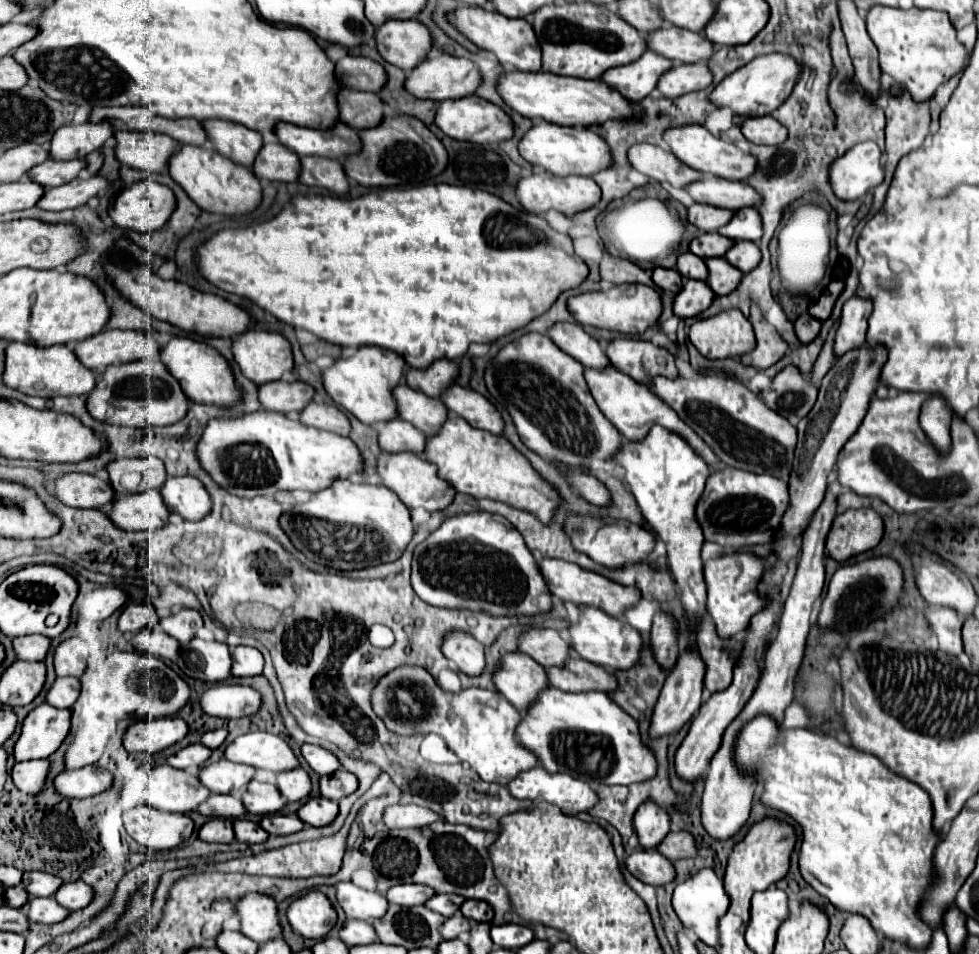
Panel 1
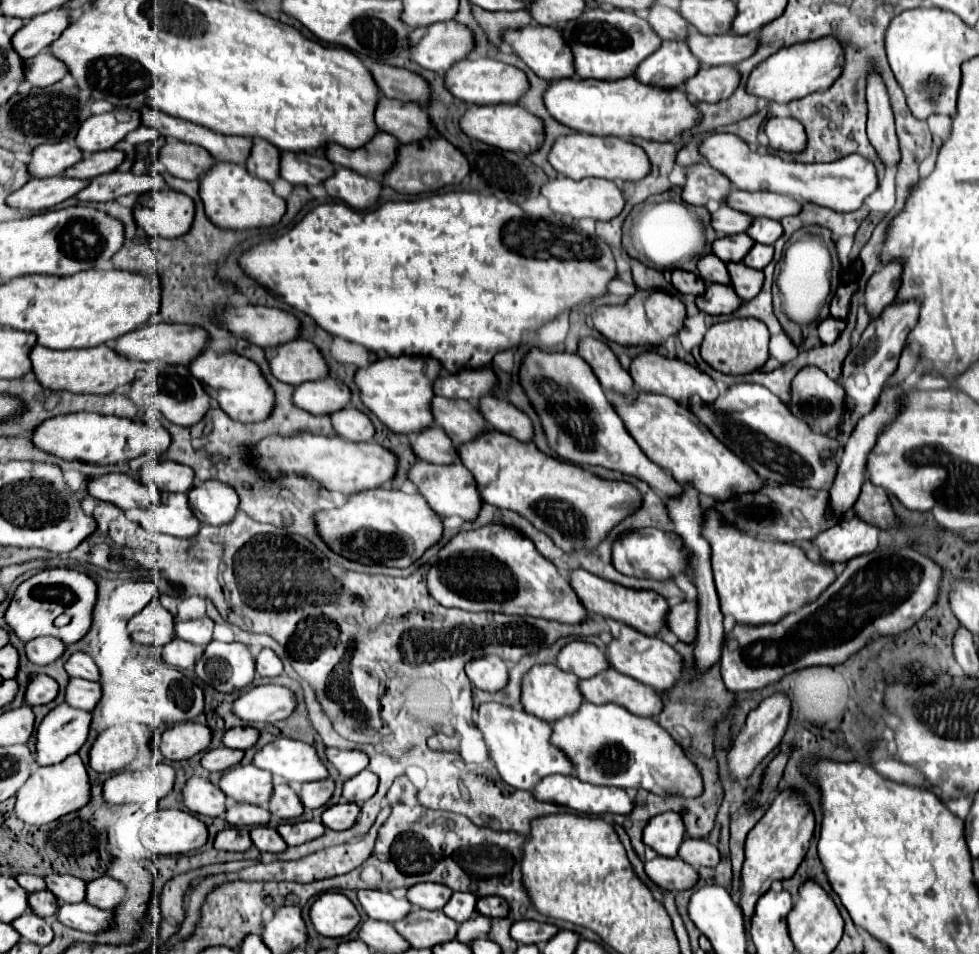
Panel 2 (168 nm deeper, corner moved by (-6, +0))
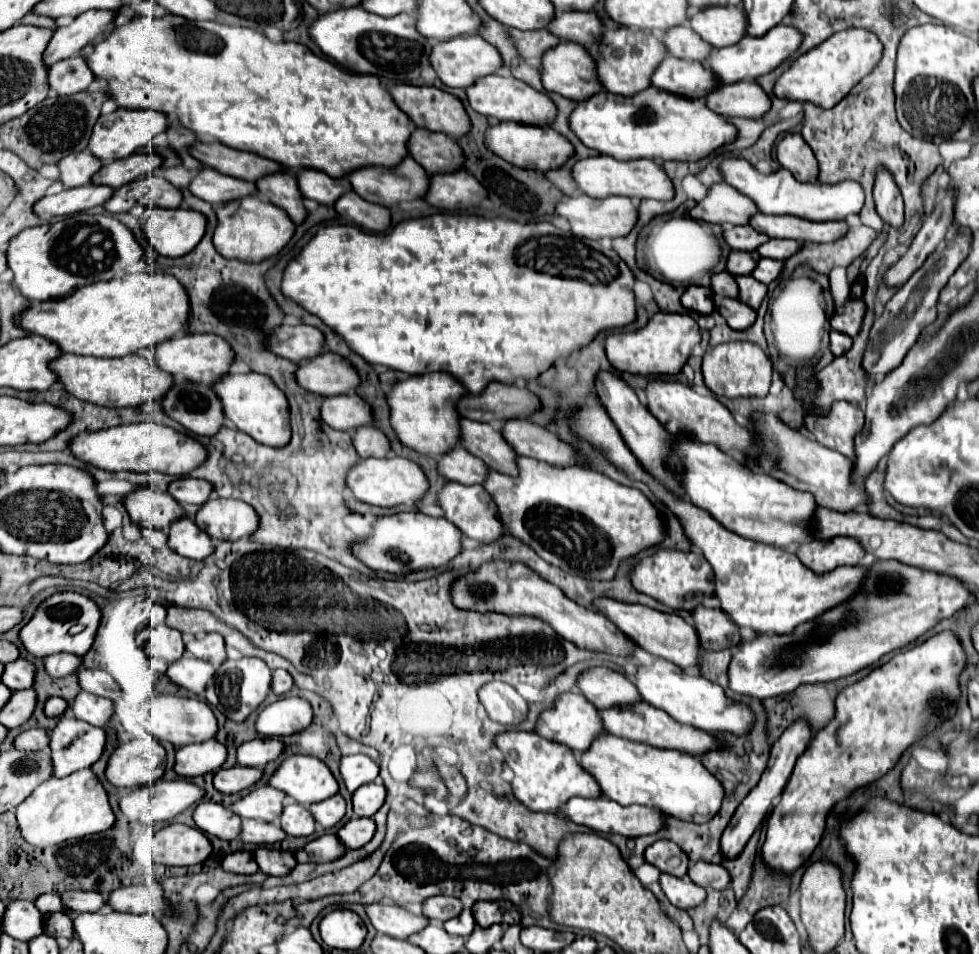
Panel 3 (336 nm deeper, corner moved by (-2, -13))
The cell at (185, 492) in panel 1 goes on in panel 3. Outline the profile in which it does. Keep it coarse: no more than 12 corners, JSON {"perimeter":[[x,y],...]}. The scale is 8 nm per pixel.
{"perimeter":[[210,497],[196,525],[212,539],[238,541],[260,525],[236,499]]}

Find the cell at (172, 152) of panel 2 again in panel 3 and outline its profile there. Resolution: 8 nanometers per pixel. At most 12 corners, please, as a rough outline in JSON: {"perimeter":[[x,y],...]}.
{"perimeter":[[204,167],[188,187],[212,205],[256,193],[254,183]]}

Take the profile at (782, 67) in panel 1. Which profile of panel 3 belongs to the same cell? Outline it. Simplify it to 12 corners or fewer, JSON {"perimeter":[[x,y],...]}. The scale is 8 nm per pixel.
{"perimeter":[[850,27],[800,55],[774,95],[834,107],[884,51]]}

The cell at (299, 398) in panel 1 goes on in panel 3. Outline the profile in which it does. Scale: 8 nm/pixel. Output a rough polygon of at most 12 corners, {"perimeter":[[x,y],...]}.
{"perimeter":[[358,393],[322,399],[330,427],[354,431],[374,421]]}

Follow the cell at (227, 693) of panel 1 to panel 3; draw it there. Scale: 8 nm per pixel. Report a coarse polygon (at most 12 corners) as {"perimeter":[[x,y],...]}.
{"perimeter":[[286,697],[266,705],[256,729],[284,737],[312,723],[306,699]]}

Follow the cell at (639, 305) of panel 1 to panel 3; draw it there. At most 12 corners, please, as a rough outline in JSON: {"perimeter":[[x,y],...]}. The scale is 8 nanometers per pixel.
{"perimeter":[[660,311],[608,335],[616,371],[676,375],[700,339],[690,315]]}

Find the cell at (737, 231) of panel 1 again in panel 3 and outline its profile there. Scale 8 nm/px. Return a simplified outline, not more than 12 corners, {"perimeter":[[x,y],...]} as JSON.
{"perimeter":[[770,239],[758,247],[762,257],[786,261],[800,243],[790,239]]}

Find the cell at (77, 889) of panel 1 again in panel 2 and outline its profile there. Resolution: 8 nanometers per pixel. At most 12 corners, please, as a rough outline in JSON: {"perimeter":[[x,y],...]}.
{"perimeter":[[110,876],[86,884],[86,902],[110,910],[124,898],[124,884]]}

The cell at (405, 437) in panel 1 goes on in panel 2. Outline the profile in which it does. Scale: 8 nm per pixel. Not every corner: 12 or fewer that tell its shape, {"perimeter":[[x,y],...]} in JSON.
{"perimeter":[[430,424],[410,438],[416,458],[432,464],[458,462],[456,446]]}

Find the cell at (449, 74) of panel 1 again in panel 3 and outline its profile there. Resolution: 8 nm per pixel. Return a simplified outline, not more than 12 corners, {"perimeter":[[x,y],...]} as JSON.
{"perimeter":[[508,75],[466,89],[472,109],[540,127],[558,115],[548,93]]}

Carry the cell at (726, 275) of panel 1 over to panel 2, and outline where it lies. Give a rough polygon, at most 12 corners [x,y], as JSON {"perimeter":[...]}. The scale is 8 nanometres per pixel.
{"perimeter":[[728,262],[730,286],[744,302],[760,292],[764,274]]}

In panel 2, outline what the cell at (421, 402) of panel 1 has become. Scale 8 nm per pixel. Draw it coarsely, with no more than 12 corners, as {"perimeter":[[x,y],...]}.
{"perimeter":[[434,396],[432,416],[454,444],[484,430],[484,418],[468,400]]}

